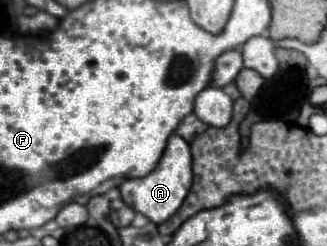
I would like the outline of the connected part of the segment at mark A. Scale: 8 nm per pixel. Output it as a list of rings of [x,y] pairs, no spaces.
[[[170,135],[168,147],[158,163],[158,167],[148,173],[142,179],[126,179],[120,185],[120,193],[126,205],[130,205],[134,211],[146,215],[152,223],[164,223],[170,219],[186,199],[188,191],[192,186],[192,155],[190,145],[180,137],[180,135]]]

